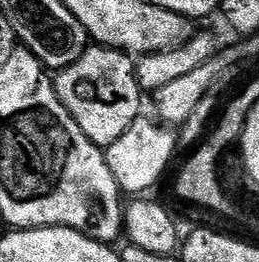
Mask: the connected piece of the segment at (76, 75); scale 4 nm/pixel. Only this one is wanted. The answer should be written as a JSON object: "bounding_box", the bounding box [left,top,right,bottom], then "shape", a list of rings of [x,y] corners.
{"bounding_box":[52,45,144,148],"shape":[[[91,45],[76,64],[68,64],[68,68],[57,71],[52,81],[60,104],[64,104],[72,120],[80,124],[80,132],[97,146],[105,148],[116,144],[116,140],[120,140],[120,136],[124,136],[124,132],[128,132],[131,124],[143,113],[144,91],[138,85],[135,59],[121,50]]]}

